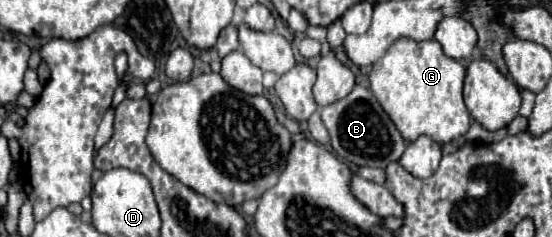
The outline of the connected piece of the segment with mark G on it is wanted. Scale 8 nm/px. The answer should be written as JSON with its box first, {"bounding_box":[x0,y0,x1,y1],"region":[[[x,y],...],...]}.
{"bounding_box":[369,38,471,144],"region":[[[399,38],[395,44],[389,46],[389,50],[371,66],[369,82],[375,98],[387,112],[387,116],[393,120],[393,124],[399,128],[405,142],[413,142],[419,136],[431,136],[437,144],[447,144],[463,134],[467,134],[471,118],[463,102],[463,80],[465,80],[465,68],[461,62],[449,58],[443,54],[441,44],[437,40],[425,40],[415,42],[409,38]]]}

